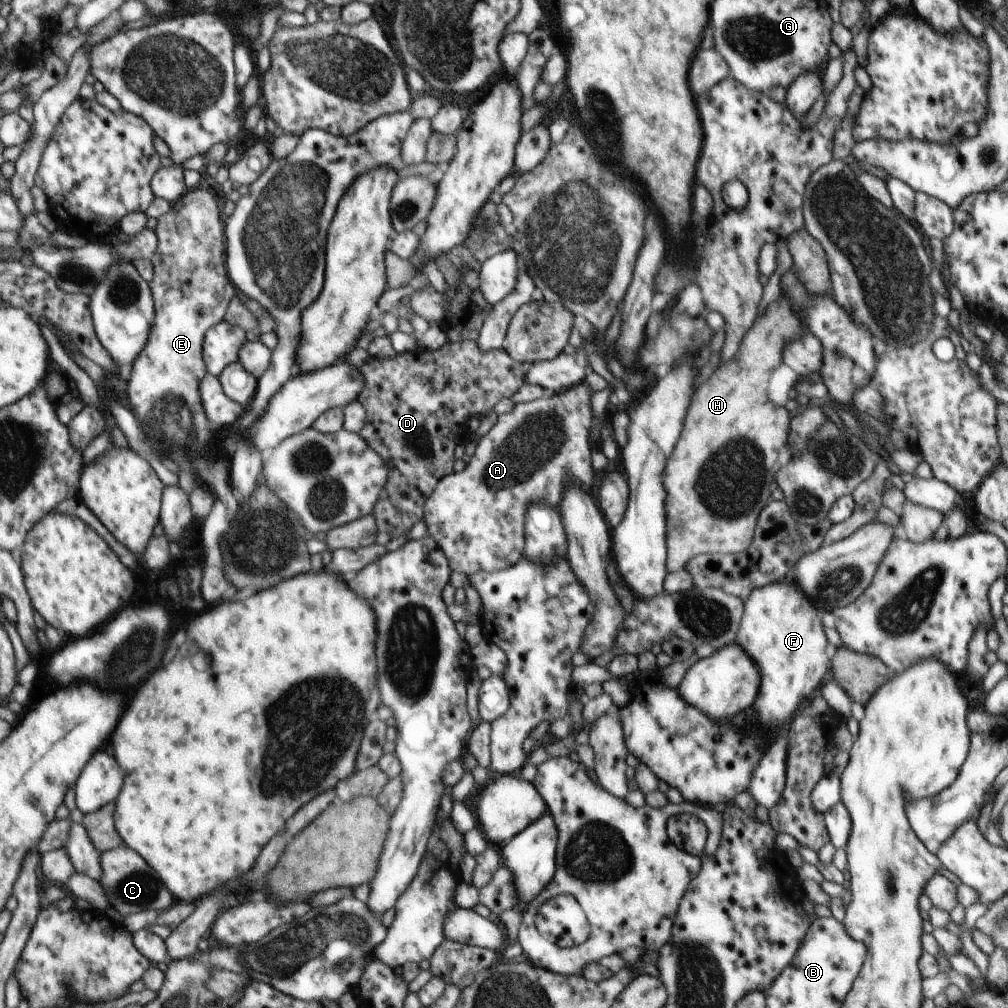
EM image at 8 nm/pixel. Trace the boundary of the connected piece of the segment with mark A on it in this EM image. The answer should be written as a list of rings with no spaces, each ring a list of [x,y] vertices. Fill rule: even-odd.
[[[584,380],[578,385],[562,390],[560,393],[549,393],[535,401],[515,404],[510,412],[498,415],[496,424],[479,440],[476,450],[464,470],[461,472],[454,472],[440,479],[440,482],[438,482],[436,488],[432,491],[432,494],[425,502],[423,520],[427,524],[429,534],[434,537],[438,546],[447,556],[452,571],[465,572],[467,575],[472,575],[478,571],[491,573],[514,566],[521,559],[523,554],[525,547],[525,516],[528,507],[532,503],[544,503],[545,505],[550,505],[558,510],[560,501],[563,497],[565,485],[567,484],[567,481],[570,480],[576,480],[580,486],[584,486],[584,490],[590,492],[590,488],[592,488],[592,484],[594,484],[592,446],[590,446],[590,432],[592,432],[592,410],[590,410],[590,398],[592,398],[593,394],[594,391],[592,391],[588,383]]]

